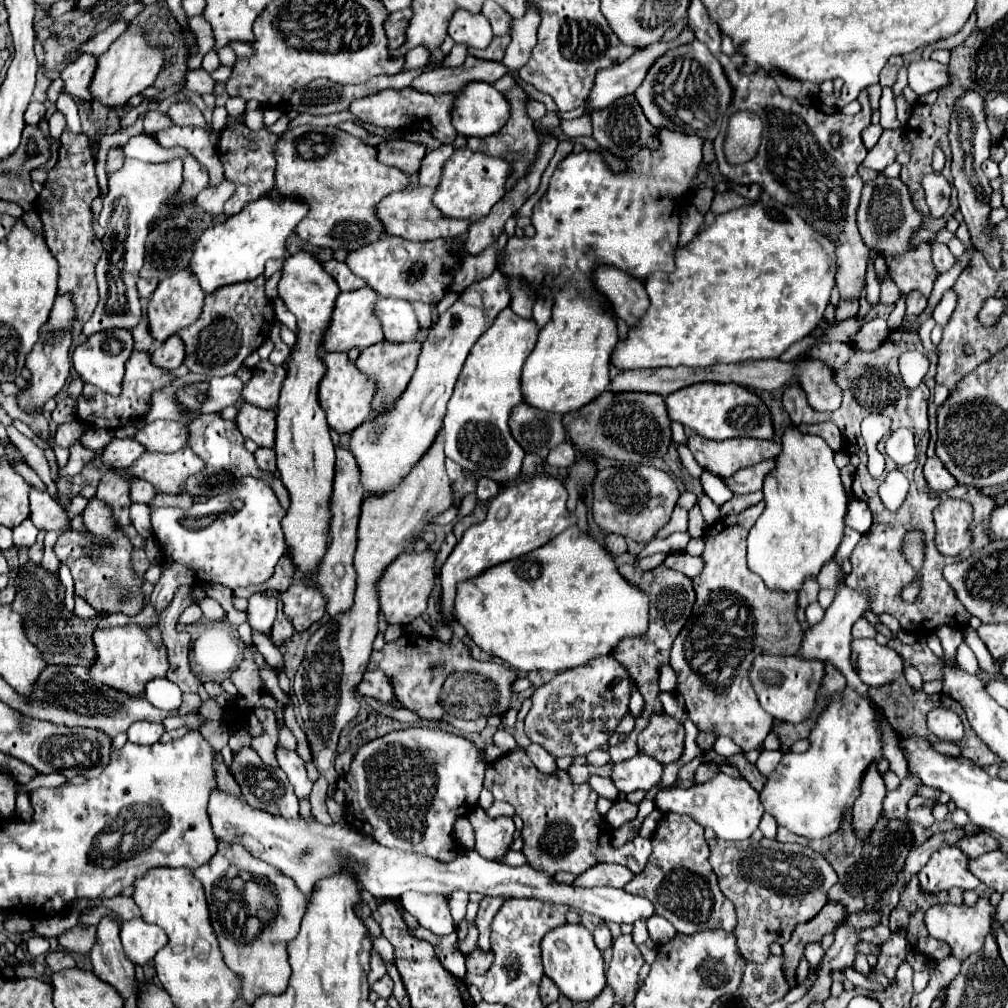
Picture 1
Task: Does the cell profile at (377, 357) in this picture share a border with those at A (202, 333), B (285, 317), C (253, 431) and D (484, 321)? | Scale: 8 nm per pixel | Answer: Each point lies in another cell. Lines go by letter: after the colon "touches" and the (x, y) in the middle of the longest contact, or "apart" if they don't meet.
A: apart
B: apart
C: apart
D: touches (406, 388)

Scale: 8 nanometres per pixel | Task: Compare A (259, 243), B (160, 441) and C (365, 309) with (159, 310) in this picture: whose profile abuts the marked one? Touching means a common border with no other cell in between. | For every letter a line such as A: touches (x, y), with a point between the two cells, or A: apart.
A: touches (197, 280)
B: apart
C: apart

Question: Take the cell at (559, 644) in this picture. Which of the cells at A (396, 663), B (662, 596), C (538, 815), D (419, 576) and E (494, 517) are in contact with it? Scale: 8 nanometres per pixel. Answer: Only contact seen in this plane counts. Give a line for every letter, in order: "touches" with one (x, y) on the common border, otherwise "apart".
A: touches (504, 663)
B: touches (648, 608)
C: apart
D: apart
E: touches (509, 560)

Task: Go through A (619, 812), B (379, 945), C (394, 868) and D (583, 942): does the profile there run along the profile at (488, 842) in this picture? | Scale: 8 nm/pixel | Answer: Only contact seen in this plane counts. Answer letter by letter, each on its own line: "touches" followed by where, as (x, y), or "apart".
A: apart
B: apart
C: touches (484, 856)
D: apart

